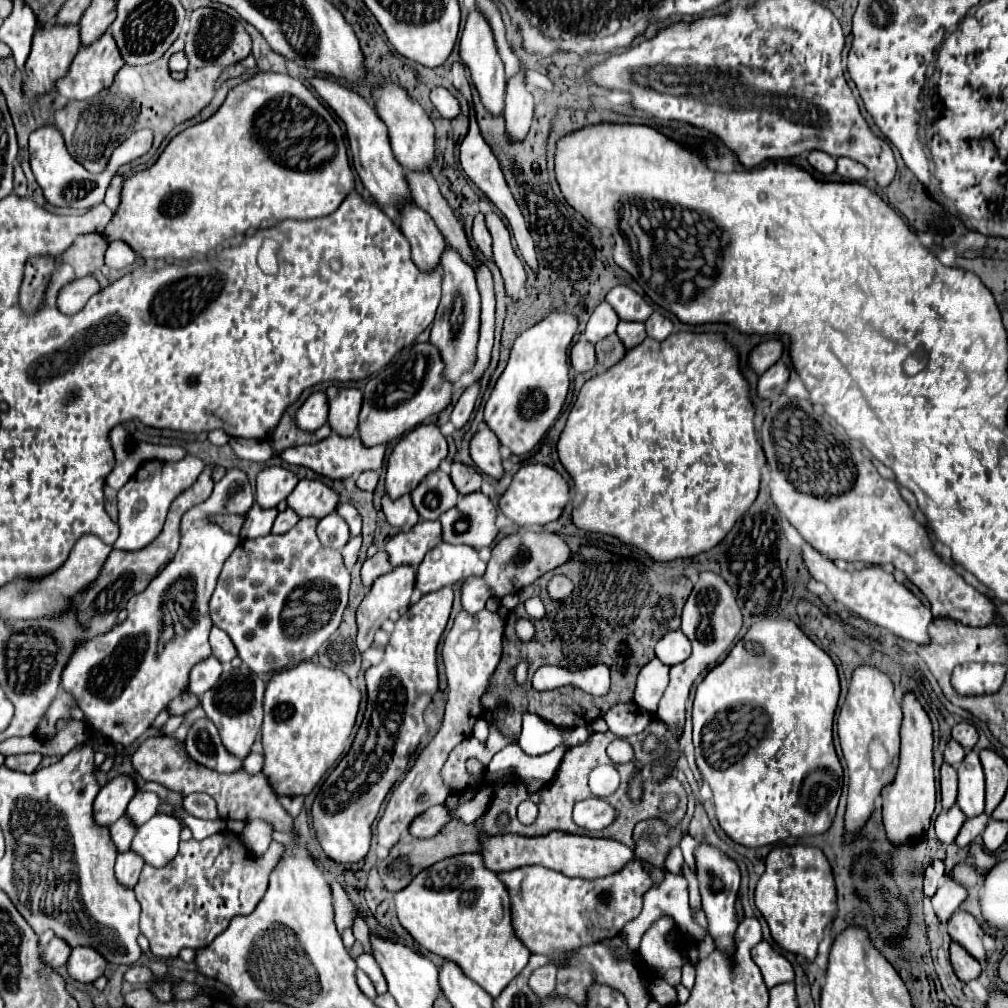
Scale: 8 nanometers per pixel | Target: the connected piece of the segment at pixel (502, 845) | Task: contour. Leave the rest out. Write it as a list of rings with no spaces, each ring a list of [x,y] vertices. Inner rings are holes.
[[[548,833],[546,837],[522,837],[522,835],[496,835],[484,839],[482,857],[486,867],[494,873],[506,873],[516,867],[524,865],[542,865],[554,869],[566,877],[580,877],[580,879],[600,879],[621,870],[626,863],[634,859],[633,851],[620,841],[614,839],[596,839],[588,835],[568,835],[568,833]]]

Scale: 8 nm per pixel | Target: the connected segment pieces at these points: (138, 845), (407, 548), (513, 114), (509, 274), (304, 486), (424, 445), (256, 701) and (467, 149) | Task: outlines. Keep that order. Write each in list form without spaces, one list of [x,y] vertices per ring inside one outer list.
[[[158,813],[142,825],[132,841],[132,849],[144,857],[146,863],[162,867],[178,853],[182,823],[174,815]]]
[[[422,521],[414,529],[394,535],[386,545],[386,553],[390,555],[390,563],[394,567],[400,565],[418,567],[424,555],[440,541],[442,541],[442,529],[438,521]]]
[[[516,75],[508,79],[504,121],[510,143],[522,143],[526,139],[532,123],[532,111],[534,111],[534,99],[526,89],[522,77]]]
[[[488,211],[484,217],[486,217],[488,231],[494,239],[494,263],[502,271],[502,277],[506,283],[506,295],[508,295],[508,299],[516,301],[520,297],[520,293],[524,291],[524,281],[526,281],[524,265],[516,257],[516,251],[510,241],[510,231],[502,223],[502,219],[494,211]]]
[[[302,479],[296,485],[294,493],[286,499],[286,503],[300,519],[302,517],[322,519],[334,511],[338,503],[338,495],[330,487],[326,487],[322,481]]]
[[[418,425],[416,429],[412,429],[410,433],[406,433],[392,449],[390,457],[388,457],[388,465],[386,465],[386,495],[390,499],[400,499],[402,495],[412,493],[420,481],[438,469],[440,461],[446,457],[448,453],[448,445],[444,435],[440,433],[440,429],[436,425]]]
[[[240,665],[238,669],[226,669],[218,683],[202,695],[202,707],[218,727],[222,745],[228,749],[230,755],[238,759],[246,759],[250,755],[250,747],[254,745],[256,733],[262,725],[264,689],[266,683],[258,675],[254,675],[246,665]]]
[[[470,123],[470,129],[468,129],[466,137],[464,137],[462,143],[460,143],[460,163],[462,163],[462,169],[466,171],[466,175],[476,183],[476,187],[478,187],[480,191],[484,191],[484,195],[506,215],[506,219],[508,219],[508,223],[510,223],[510,227],[512,227],[512,235],[514,235],[514,239],[516,239],[516,243],[518,243],[518,249],[522,251],[524,261],[526,261],[532,269],[536,269],[534,241],[532,241],[532,237],[530,237],[528,225],[526,225],[526,221],[524,221],[524,215],[522,215],[520,207],[518,207],[518,203],[516,203],[516,199],[514,199],[514,195],[512,195],[512,191],[510,191],[510,187],[508,187],[508,183],[506,183],[502,171],[500,171],[498,159],[494,157],[494,153],[492,153],[492,149],[488,147],[488,143],[482,139],[480,129],[478,129],[476,123]]]

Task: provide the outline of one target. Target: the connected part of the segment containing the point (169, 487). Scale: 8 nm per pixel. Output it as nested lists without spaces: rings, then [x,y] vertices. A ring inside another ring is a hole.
[[[186,455],[180,461],[152,459],[152,461],[146,461],[142,465],[136,471],[136,475],[118,491],[120,537],[116,539],[114,549],[134,551],[134,549],[142,549],[148,543],[152,543],[154,537],[158,537],[162,527],[164,527],[168,509],[174,503],[174,497],[178,497],[188,487],[192,487],[204,469],[204,463],[194,455]]]

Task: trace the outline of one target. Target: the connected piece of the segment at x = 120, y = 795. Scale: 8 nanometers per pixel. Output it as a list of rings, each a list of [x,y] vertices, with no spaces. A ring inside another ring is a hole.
[[[118,775],[110,783],[106,783],[96,801],[94,801],[94,817],[100,825],[112,825],[122,813],[126,813],[126,807],[130,799],[136,795],[138,785],[130,775]]]

